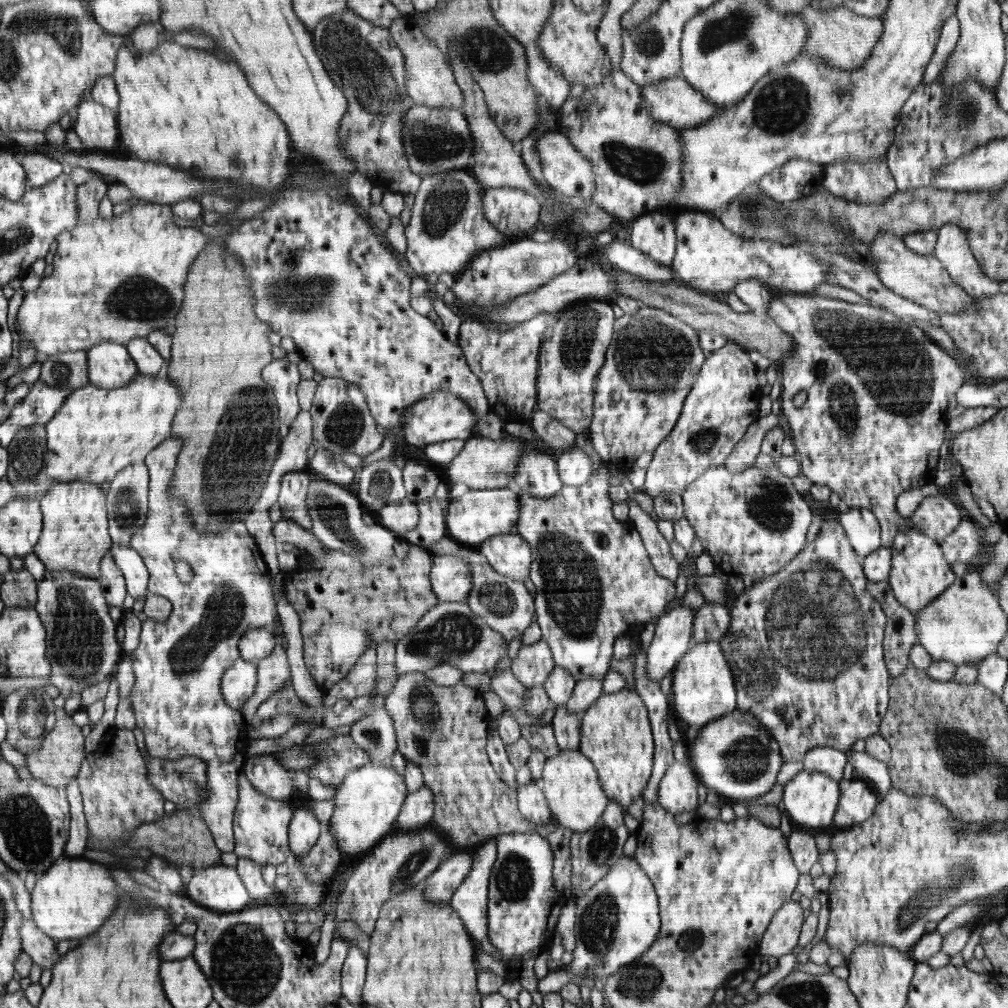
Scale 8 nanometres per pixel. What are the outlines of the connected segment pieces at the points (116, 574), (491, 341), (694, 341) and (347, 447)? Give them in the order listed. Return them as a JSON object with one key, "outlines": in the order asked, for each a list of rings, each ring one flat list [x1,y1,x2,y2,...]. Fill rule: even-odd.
{"outlines":[[[110,552,106,553,104,560,101,561,101,576,98,580,109,605,123,606,124,597,127,594,126,579]],[[552,313,535,315,530,321,516,323,512,329,492,329,478,320,464,320,459,328,461,348,469,366,484,386,492,412,510,421,530,420,536,406,536,376,538,370,538,348,544,330,554,320],[520,352,520,354,518,354],[520,358,520,368,518,368]],[[663,309,646,310,646,316,626,314,618,318,614,342,606,350,605,364,596,380,596,400,594,416,590,422,589,432,591,445,602,459,603,464,624,460,634,462,644,452,655,452,658,445,676,426,682,406,702,364,706,352,702,350,700,334,688,321]],[[324,377,316,385,309,411,314,442,332,454,348,453,365,457,376,453,383,444,384,436,368,408,366,394,358,384,342,378]]]}

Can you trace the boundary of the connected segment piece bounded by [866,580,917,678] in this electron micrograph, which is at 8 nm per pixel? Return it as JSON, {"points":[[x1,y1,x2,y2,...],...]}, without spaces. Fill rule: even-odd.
{"points":[[867,580,868,592,879,602,887,618,883,638,883,657,892,678,901,676,911,663,909,653,917,641,917,628,913,614,895,598,888,580]]}

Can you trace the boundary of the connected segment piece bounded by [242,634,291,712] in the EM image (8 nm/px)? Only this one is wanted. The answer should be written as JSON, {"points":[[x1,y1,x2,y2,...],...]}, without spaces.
{"points":[[275,634,275,636,278,638,278,646,273,650,272,654,270,654,268,658,262,658,262,661,256,663,257,684,255,685,255,690,253,691,251,699,242,705,242,712,246,712,248,708,256,710,256,708,260,706,261,702,268,700,270,695,272,695,274,691,279,690,280,687,283,686,283,683,286,681,286,679,291,676,291,667,289,666,287,660,287,650,285,650,281,642,279,642,281,638,279,638,277,634]]}

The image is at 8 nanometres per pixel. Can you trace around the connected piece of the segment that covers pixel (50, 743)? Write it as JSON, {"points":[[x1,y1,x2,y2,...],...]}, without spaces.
{"points":[[70,716,58,719,54,729,41,742,36,753,24,754,26,766,34,779,39,779,45,786,66,789,80,772,80,762,84,760,84,734,80,726,68,722]]}

